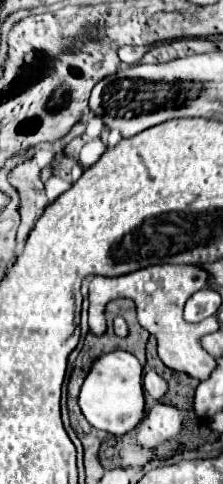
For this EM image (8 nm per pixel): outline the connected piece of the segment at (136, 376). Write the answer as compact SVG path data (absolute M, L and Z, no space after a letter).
M113 351L103 357L99 357L79 395L79 407L85 415L85 419L101 431L113 433L113 435L125 435L129 433L145 415L145 399L143 399L143 367L141 363L127 351Z

